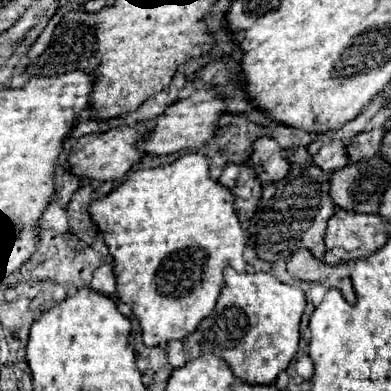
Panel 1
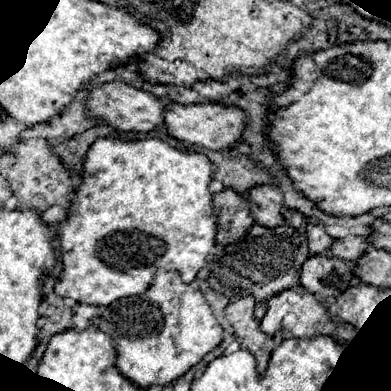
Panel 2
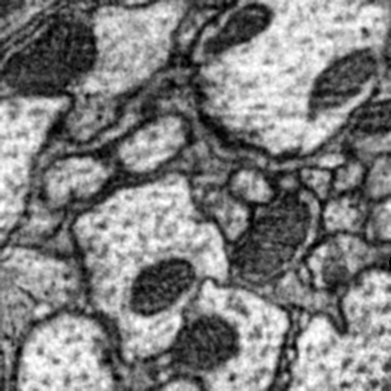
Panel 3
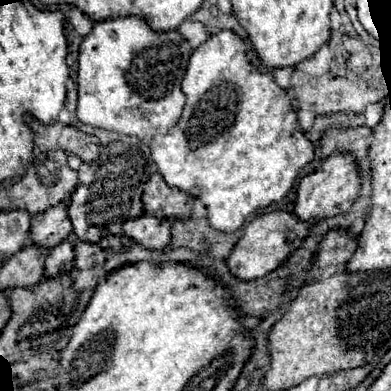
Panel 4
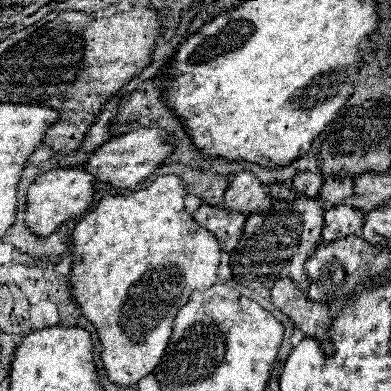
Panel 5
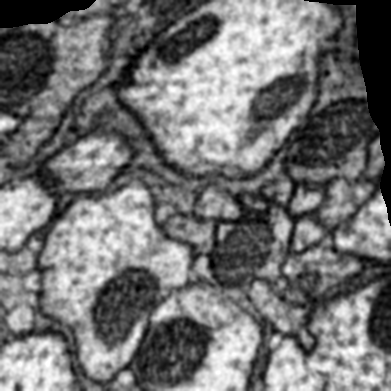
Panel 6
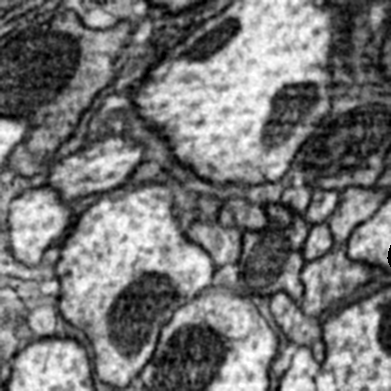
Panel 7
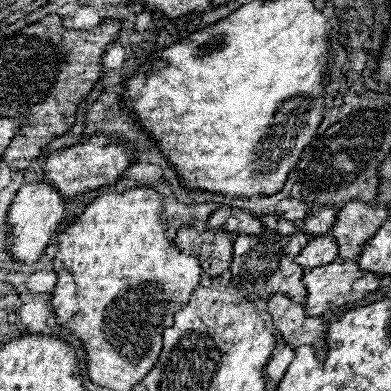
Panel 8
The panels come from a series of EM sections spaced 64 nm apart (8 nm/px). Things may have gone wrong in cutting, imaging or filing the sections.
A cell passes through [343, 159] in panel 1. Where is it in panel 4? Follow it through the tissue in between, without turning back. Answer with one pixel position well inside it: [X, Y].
[87, 255]

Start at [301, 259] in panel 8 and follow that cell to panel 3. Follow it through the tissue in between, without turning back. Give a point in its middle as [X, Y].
[347, 214]

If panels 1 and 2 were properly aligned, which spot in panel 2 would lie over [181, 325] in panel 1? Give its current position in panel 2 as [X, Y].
[103, 293]

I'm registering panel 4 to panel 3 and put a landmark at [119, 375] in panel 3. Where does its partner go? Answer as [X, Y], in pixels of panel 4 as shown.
[229, 22]

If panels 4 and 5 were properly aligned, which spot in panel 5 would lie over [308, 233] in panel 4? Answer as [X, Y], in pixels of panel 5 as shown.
[97, 153]

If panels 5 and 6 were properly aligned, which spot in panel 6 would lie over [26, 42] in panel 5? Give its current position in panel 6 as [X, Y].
[3, 43]

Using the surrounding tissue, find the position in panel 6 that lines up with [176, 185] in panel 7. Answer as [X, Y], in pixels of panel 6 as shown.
[151, 190]

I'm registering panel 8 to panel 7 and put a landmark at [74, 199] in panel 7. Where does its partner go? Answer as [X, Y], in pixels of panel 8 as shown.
[78, 190]

